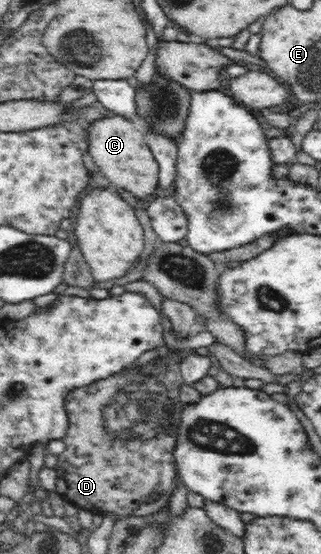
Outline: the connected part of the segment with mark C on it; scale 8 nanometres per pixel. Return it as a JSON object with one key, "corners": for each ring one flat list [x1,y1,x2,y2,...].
{"corners":[[111,113,111,116,103,116,93,125,84,126,84,128,86,152,115,186,129,190,137,198,143,198,155,192,158,182,158,162,153,158,146,143,146,135,136,120]]}

